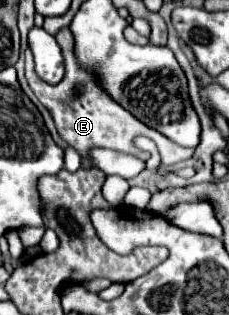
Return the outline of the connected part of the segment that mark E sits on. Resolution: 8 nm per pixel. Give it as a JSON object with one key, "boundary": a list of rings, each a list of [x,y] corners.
{"boundary":[[[70,27],[60,29],[56,33],[56,41],[58,41],[58,45],[60,45],[60,49],[64,53],[64,61],[66,61],[66,75],[64,75],[64,79],[58,85],[50,85],[50,83],[42,81],[36,75],[36,71],[34,71],[34,61],[32,61],[30,53],[26,55],[26,79],[28,79],[28,85],[34,91],[34,95],[40,99],[40,103],[52,113],[54,123],[58,127],[58,133],[62,135],[62,139],[70,147],[74,147],[80,155],[86,155],[92,147],[118,149],[118,151],[126,151],[126,153],[132,153],[132,155],[148,161],[150,153],[140,151],[134,145],[134,139],[138,135],[144,135],[144,137],[150,137],[156,143],[160,155],[162,155],[162,163],[164,165],[174,165],[174,163],[186,161],[186,159],[190,159],[194,155],[194,149],[180,147],[174,141],[170,141],[168,137],[164,137],[162,133],[158,133],[156,129],[152,129],[148,125],[142,125],[142,121],[138,121],[122,105],[118,105],[104,91],[104,87],[92,87],[92,73],[82,69],[78,59],[76,59],[76,55],[74,55],[74,37],[72,37]]]}

